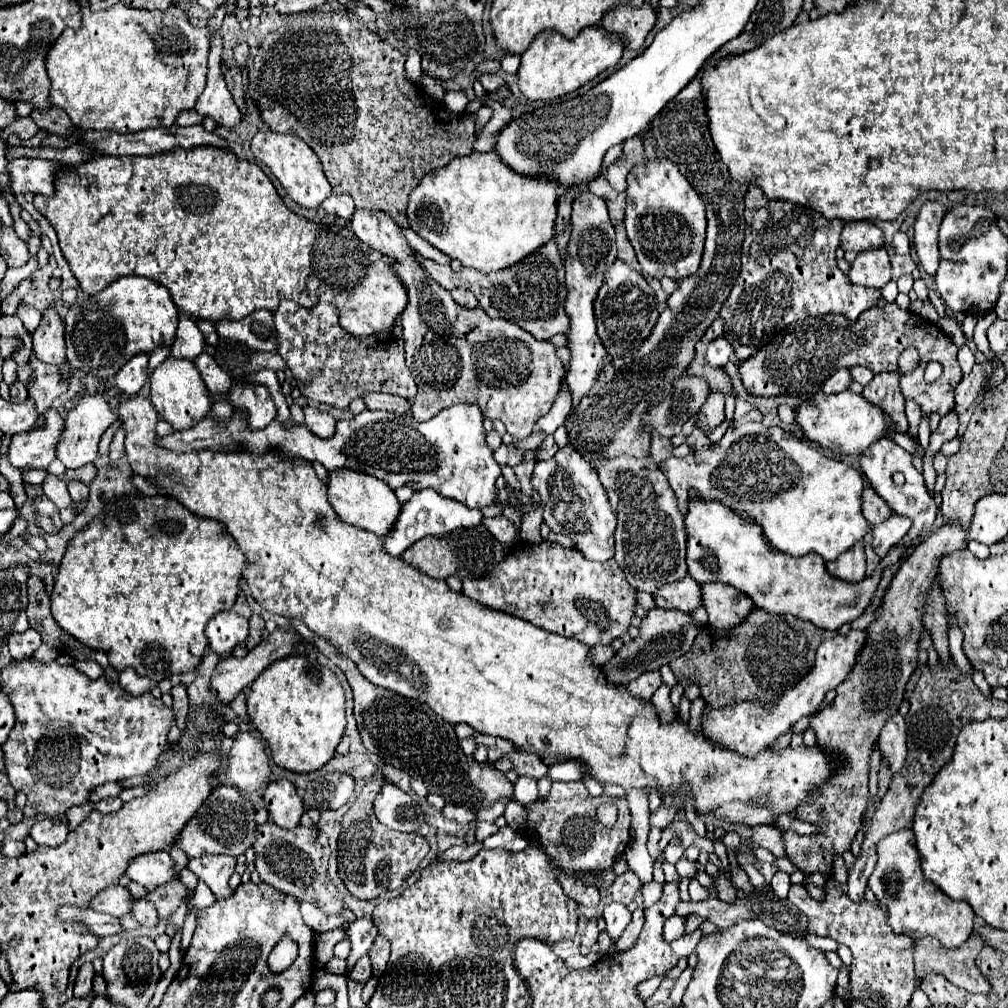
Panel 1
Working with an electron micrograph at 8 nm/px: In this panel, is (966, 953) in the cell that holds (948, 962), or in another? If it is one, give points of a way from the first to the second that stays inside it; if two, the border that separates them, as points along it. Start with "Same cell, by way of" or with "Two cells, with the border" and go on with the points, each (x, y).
Same cell, by way of (957, 957)

